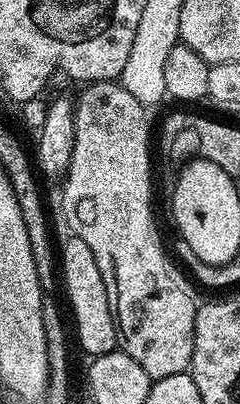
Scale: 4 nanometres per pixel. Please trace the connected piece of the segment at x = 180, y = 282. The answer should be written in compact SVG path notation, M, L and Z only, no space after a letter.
M95 80L84 85L81 97L75 100L74 126L75 142L74 149L71 150L69 168L63 175L61 184L61 212L65 215L65 220L69 223L69 232L74 236L83 238L87 246L91 246L91 254L95 254L95 262L99 265L99 274L103 274L103 286L111 294L113 305L113 319L117 322L117 334L119 337L120 351L127 353L143 370L147 370L150 381L162 380L171 374L188 372L191 354L193 353L193 331L195 330L195 314L199 307L198 301L193 301L193 292L189 289L190 277L180 272L173 265L171 257L165 253L165 244L161 241L161 232L157 229L157 224L153 221L153 196L155 198L155 181L153 182L153 164L149 161L149 116L146 105L135 102L132 94L129 94L117 80Z

